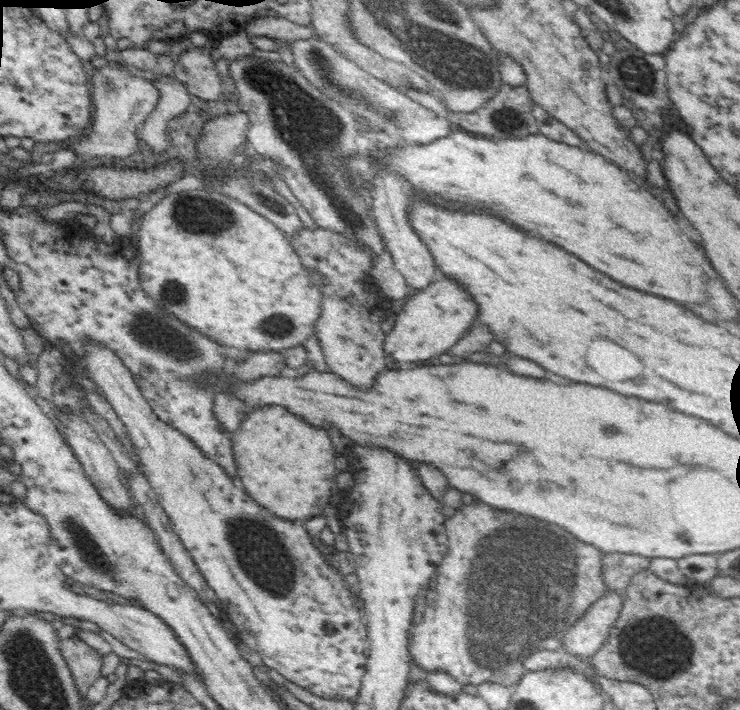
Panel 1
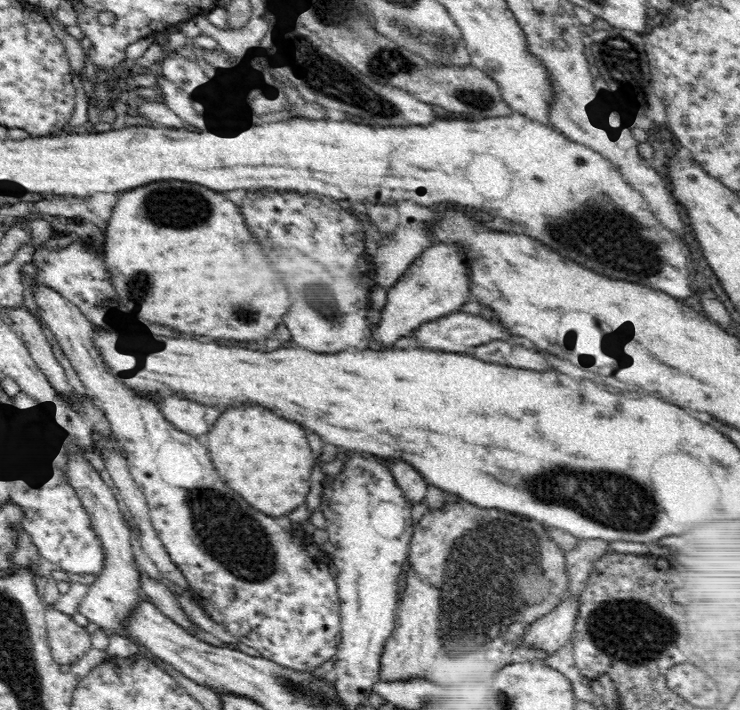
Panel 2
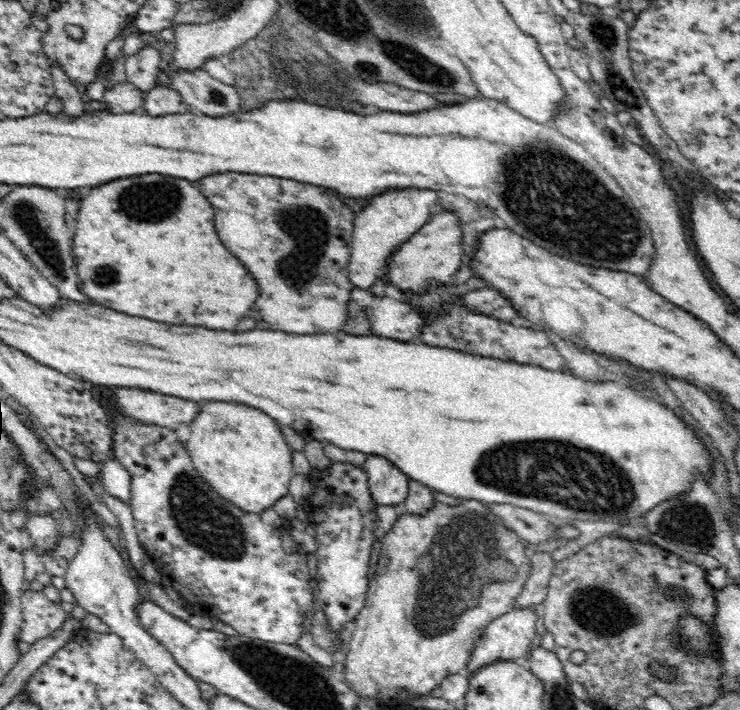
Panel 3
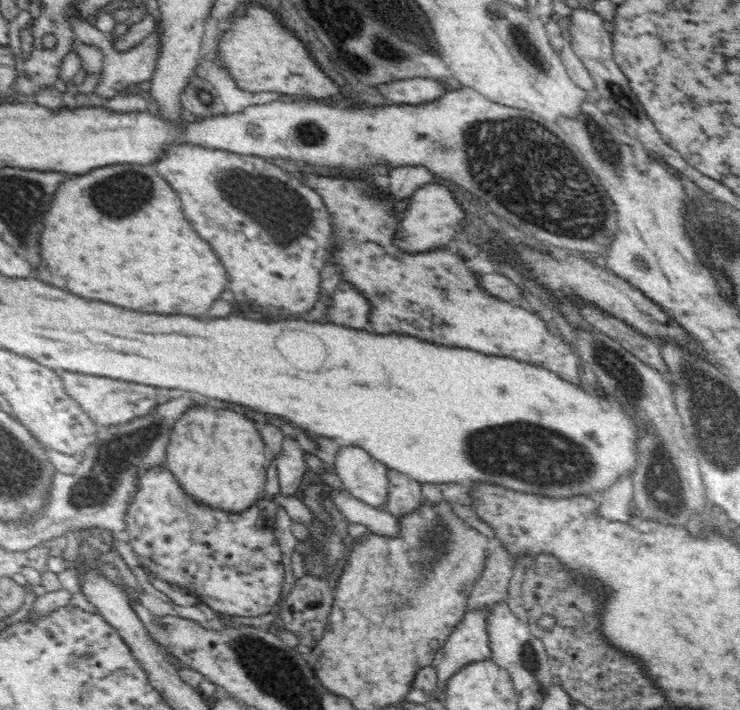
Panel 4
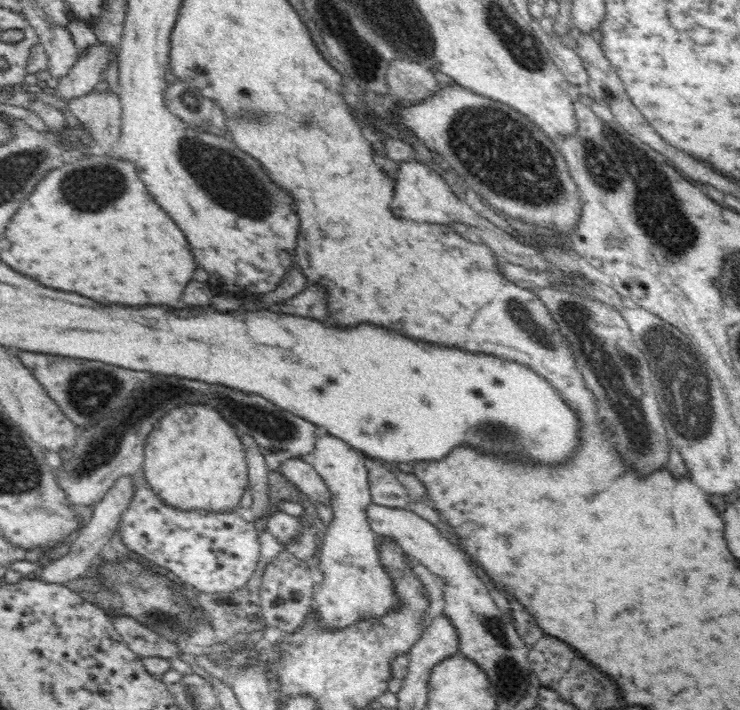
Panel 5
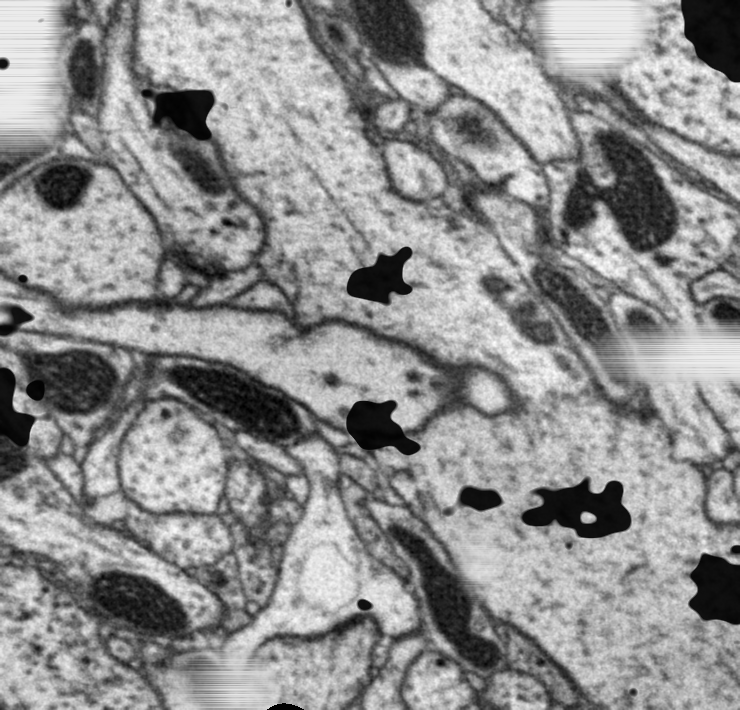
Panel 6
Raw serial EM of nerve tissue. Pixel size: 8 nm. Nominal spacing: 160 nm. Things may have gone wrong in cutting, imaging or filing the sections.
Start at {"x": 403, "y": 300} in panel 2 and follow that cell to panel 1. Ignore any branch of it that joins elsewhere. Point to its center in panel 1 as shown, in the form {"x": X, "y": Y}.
{"x": 433, "y": 321}

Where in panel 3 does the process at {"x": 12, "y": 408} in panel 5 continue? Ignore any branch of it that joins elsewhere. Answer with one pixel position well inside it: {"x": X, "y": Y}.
{"x": 65, "y": 409}

